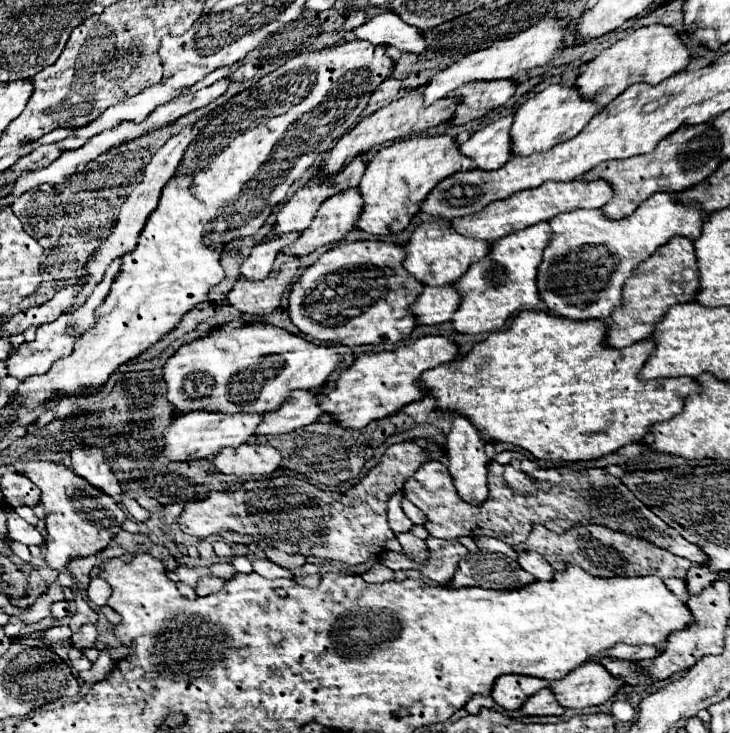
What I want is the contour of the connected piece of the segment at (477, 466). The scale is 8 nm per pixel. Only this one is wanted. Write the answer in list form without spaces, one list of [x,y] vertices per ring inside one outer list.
[[[452,412],[452,430],[446,440],[446,458],[448,458],[448,470],[454,478],[458,494],[470,502],[470,504],[480,504],[482,500],[488,498],[488,486],[486,486],[486,442],[480,436],[480,432],[474,428],[472,422],[468,422],[466,416],[460,412]]]

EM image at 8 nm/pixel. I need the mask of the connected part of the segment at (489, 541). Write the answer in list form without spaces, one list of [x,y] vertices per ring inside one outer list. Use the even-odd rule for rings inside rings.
[[[482,536],[476,538],[476,544],[483,552],[499,552],[506,554],[506,556],[512,556],[512,558],[516,556],[516,552],[514,552],[514,549],[511,546],[497,538]]]

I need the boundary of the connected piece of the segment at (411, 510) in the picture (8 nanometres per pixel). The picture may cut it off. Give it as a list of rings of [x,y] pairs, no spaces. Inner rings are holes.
[[[402,498],[402,500],[400,500],[400,506],[402,506],[404,514],[406,514],[414,524],[424,524],[424,522],[426,522],[424,514],[422,514],[412,502],[408,502],[408,498]]]

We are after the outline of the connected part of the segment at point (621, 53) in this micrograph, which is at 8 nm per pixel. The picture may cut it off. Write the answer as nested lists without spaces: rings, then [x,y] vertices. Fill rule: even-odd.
[[[652,24],[634,30],[630,36],[614,42],[610,48],[602,50],[590,64],[588,68],[578,76],[576,88],[584,98],[596,100],[600,106],[606,106],[612,102],[618,94],[622,94],[628,86],[636,82],[646,82],[646,84],[658,84],[676,72],[682,72],[688,64],[692,62],[690,50],[682,42],[680,34],[672,26],[664,24]]]

